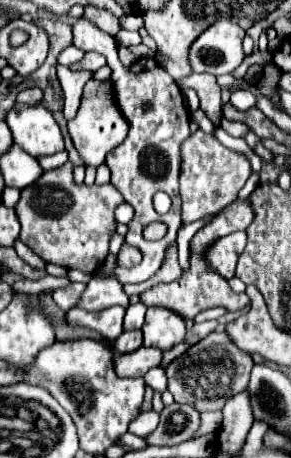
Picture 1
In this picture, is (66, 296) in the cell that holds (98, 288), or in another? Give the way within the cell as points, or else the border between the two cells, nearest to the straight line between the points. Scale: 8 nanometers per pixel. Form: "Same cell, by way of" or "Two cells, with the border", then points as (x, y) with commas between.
Two cells, with the border (75, 306), (79, 302), (80, 296), (83, 294), (83, 291), (86, 289), (86, 285)

